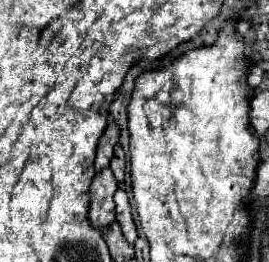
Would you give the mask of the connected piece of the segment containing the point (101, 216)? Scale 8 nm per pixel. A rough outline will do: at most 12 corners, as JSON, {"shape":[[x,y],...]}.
{"shape":[[109,167],[91,183],[89,219],[95,227],[115,221],[117,181]]}

